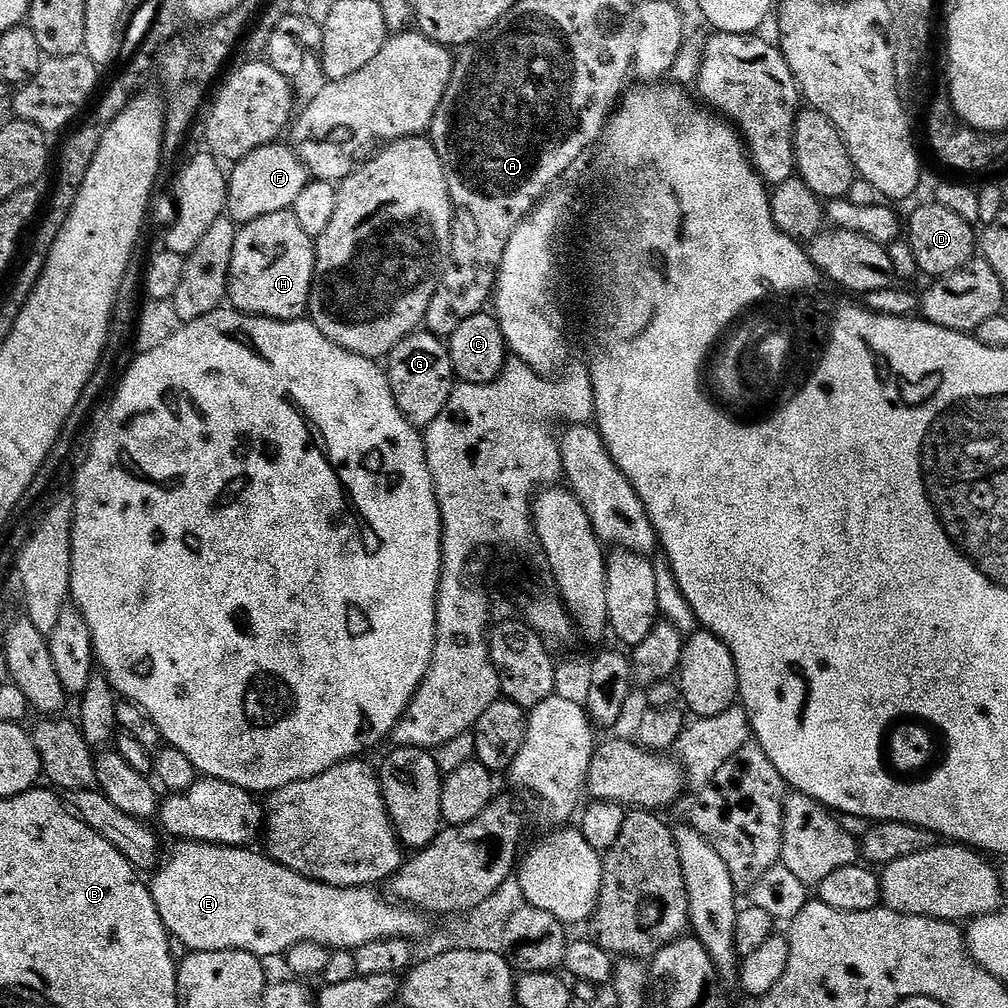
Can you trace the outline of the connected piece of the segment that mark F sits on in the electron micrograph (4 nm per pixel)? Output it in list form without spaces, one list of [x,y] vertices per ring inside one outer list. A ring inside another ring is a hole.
[[[273,142],[251,152],[246,158],[235,161],[228,179],[227,215],[232,215],[236,226],[243,226],[262,218],[266,214],[287,212],[306,190],[310,173],[295,151],[287,143]],[[285,144],[285,145],[284,145]]]

